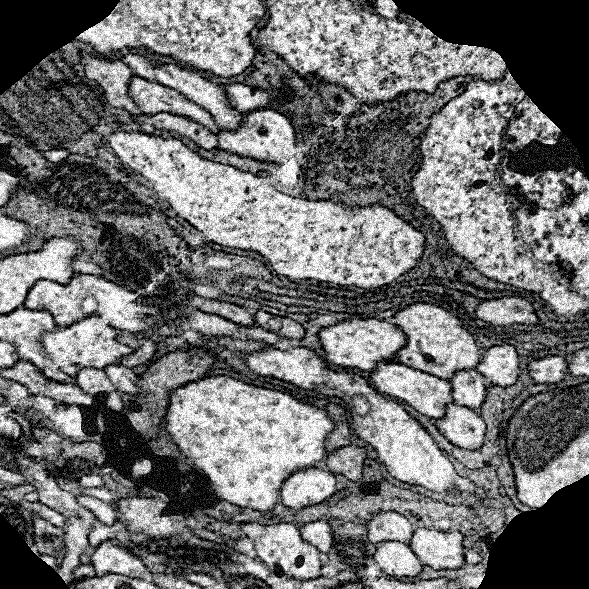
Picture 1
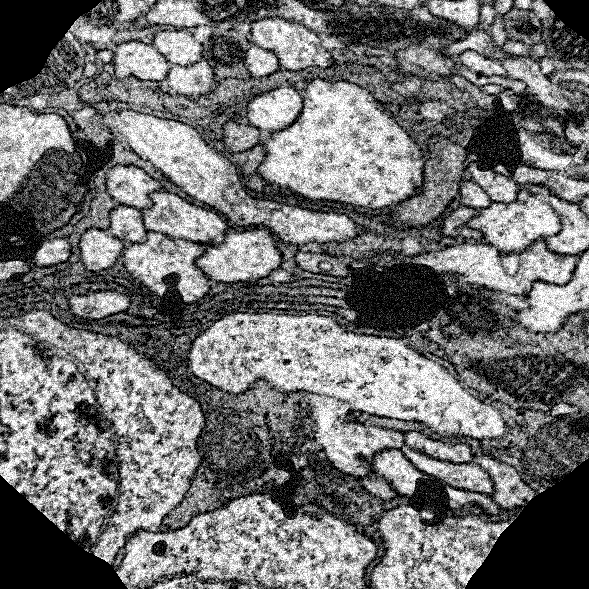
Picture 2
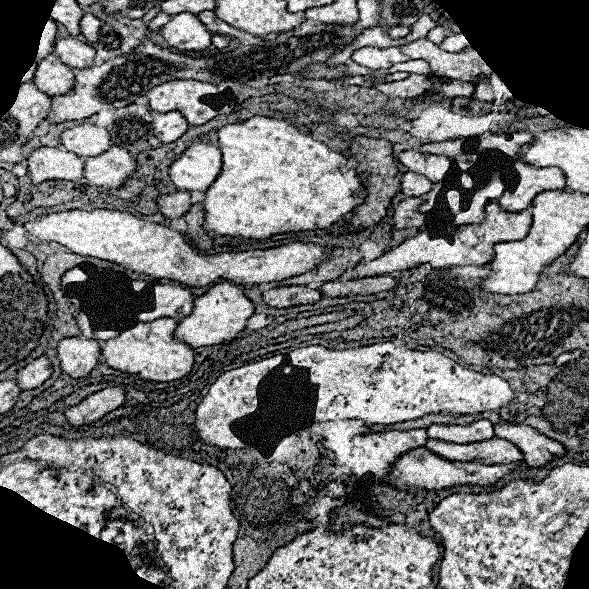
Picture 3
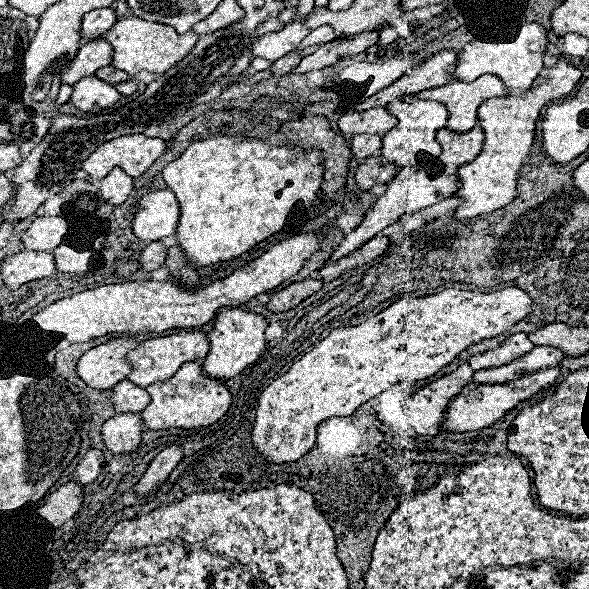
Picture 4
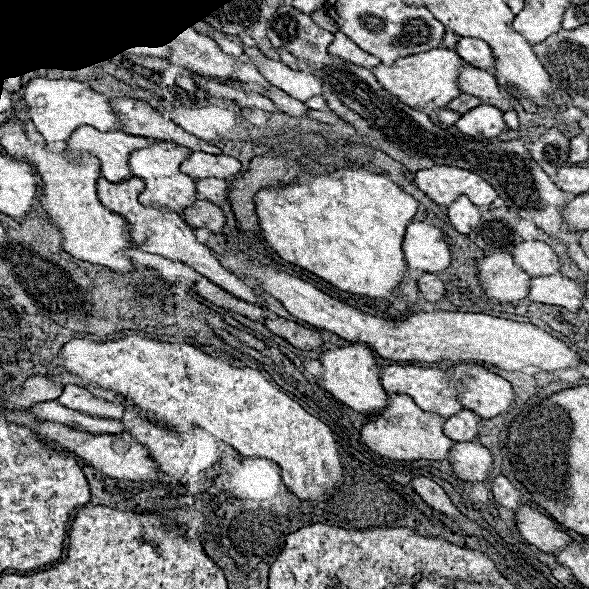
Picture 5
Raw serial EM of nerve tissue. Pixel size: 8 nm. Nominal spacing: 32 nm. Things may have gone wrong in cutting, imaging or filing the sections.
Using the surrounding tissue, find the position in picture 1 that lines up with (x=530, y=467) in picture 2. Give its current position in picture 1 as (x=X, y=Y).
(x=92, y=100)

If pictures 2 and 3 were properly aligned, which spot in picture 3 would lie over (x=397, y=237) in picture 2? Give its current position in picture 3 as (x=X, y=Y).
(x=352, y=249)

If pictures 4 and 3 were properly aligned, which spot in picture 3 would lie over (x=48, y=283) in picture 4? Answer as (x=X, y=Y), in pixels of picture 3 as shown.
(x=72, y=188)

